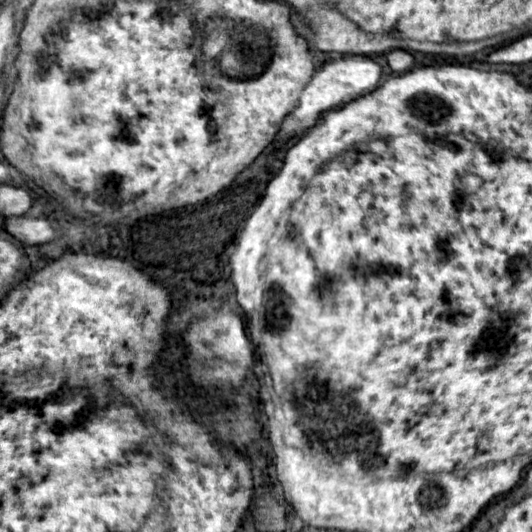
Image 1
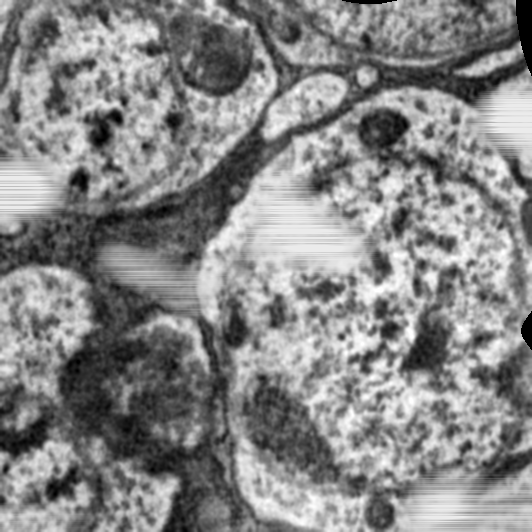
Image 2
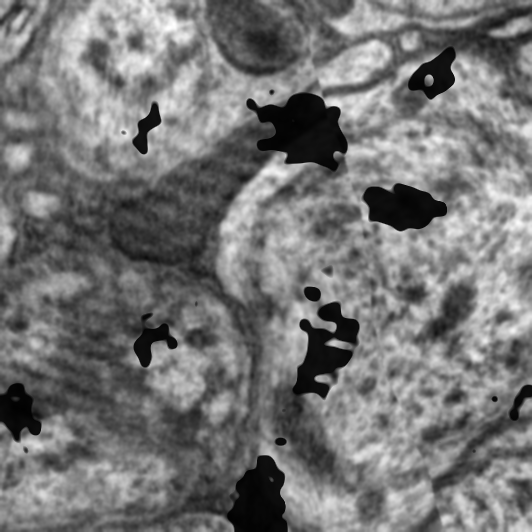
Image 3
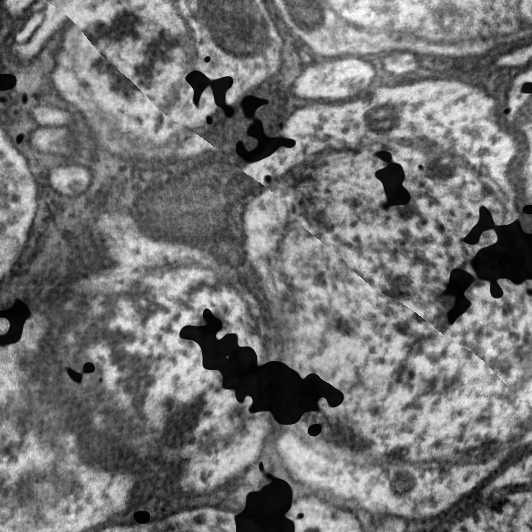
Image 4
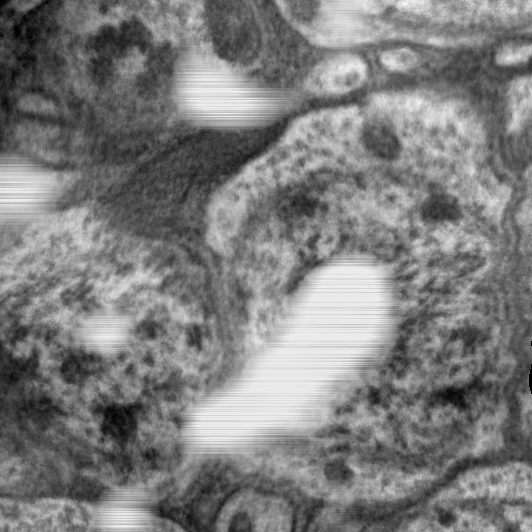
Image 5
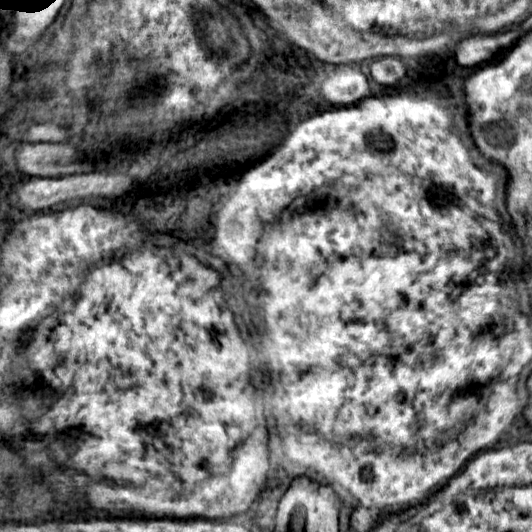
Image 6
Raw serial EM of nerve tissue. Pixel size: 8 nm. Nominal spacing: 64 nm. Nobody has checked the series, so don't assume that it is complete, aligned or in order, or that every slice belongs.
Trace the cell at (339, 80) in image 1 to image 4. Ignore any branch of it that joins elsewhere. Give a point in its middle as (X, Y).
(336, 82)

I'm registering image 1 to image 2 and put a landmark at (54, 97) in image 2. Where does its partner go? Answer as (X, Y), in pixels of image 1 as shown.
(74, 104)

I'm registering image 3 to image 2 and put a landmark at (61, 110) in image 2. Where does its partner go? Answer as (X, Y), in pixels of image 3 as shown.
(97, 66)

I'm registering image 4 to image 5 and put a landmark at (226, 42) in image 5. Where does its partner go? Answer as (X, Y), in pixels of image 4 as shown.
(223, 32)

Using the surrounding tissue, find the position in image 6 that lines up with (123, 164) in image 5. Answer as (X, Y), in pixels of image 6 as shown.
(115, 176)

